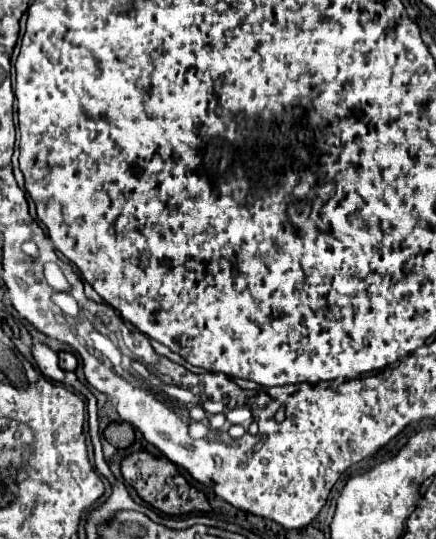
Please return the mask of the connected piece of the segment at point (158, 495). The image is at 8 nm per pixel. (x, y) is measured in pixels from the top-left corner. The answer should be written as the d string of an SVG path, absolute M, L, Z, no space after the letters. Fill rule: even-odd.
M133 453L123 459L121 473L123 473L125 481L137 491L137 495L143 501L147 501L149 505L153 505L155 509L159 509L167 515L185 515L185 513L193 513L193 511L211 509L207 503L207 497L201 491L197 491L195 487L191 487L189 481L181 473L177 473L177 467L165 457L153 457L149 453Z

